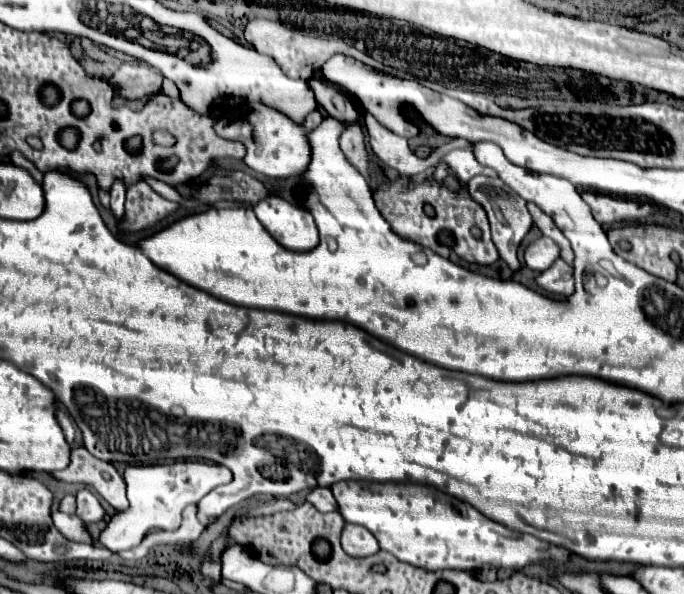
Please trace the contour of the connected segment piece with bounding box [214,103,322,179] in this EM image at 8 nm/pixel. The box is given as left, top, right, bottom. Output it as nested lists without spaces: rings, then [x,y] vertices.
[[[250,103],[246,119],[232,121],[232,123],[218,121],[214,129],[220,137],[236,139],[246,145],[248,153],[244,157],[244,163],[250,169],[260,171],[262,175],[272,179],[288,179],[288,177],[300,177],[308,169],[310,155],[312,155],[308,143],[308,131],[314,131],[314,127],[318,127],[320,121],[322,121],[320,111],[312,111],[310,115],[306,115],[304,123],[296,123],[274,107],[268,107],[264,103]]]

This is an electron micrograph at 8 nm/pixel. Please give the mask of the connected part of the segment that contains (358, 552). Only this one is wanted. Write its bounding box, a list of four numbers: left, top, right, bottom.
[342,525,378,557]

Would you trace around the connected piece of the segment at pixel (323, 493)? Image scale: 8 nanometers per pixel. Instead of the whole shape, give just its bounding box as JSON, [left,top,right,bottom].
[308,487,337,513]

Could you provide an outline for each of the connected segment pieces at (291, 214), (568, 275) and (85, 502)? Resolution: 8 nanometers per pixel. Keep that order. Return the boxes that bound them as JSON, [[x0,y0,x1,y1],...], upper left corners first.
[[254,195,318,253],[534,259,574,295],[76,489,104,525]]

